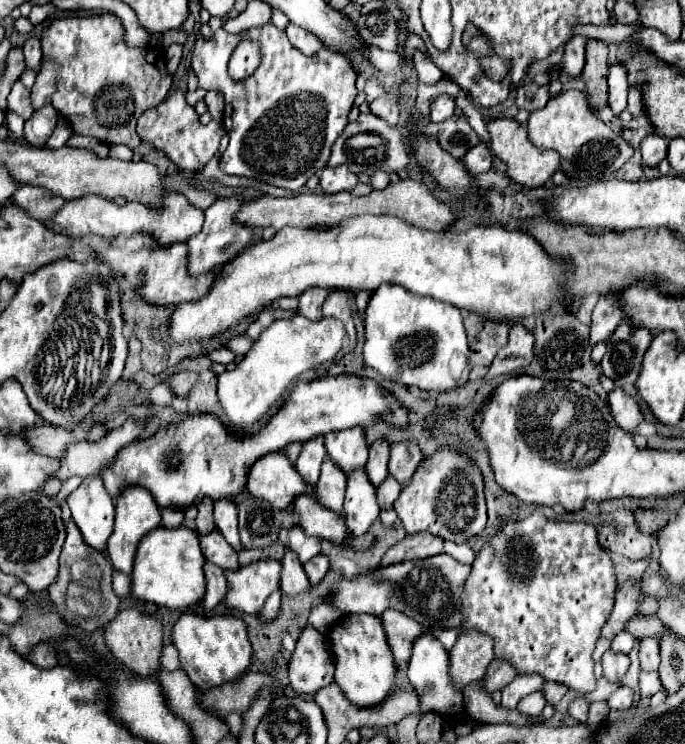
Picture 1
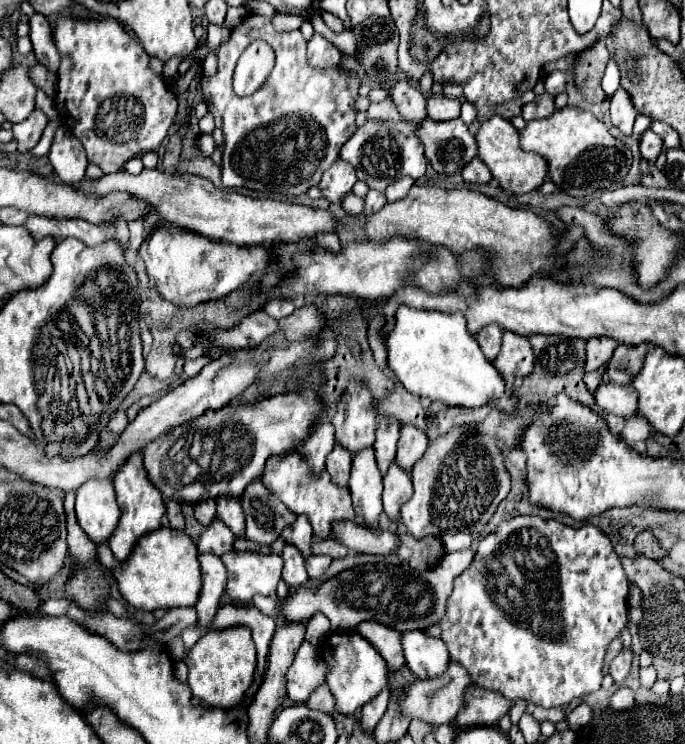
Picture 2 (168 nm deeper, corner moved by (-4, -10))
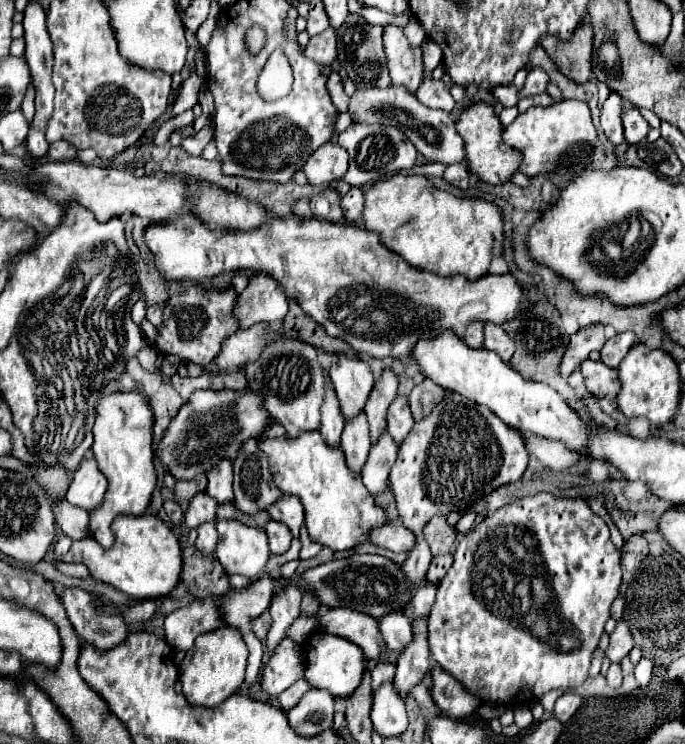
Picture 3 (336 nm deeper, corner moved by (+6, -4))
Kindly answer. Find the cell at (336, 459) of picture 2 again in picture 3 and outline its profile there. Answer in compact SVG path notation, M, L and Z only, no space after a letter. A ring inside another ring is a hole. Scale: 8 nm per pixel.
M326 376L326 398L322 404L322 426L320 434L328 446L338 446L344 430L344 418L338 414L338 400L334 400L334 390L330 390L330 380Z

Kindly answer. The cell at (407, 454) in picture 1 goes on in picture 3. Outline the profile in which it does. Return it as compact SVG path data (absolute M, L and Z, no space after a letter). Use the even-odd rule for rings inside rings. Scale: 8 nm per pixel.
M396 398L394 404L388 408L388 434L396 444L402 444L410 434L412 426L416 424L406 398Z

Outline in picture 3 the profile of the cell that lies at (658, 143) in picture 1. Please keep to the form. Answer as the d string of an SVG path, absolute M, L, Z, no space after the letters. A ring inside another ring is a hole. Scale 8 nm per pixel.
M632 106L624 108L622 122L624 122L624 138L628 144L638 144L640 140L646 138L648 130L650 130L648 122L640 116L638 108L632 108Z

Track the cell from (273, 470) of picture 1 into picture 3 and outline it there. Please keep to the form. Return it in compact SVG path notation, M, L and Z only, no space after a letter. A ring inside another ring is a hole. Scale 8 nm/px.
M310 432L310 434L302 434L302 438L262 438L258 442L260 450L268 456L268 464L270 464L270 472L272 472L272 480L278 486L278 490L282 490L286 496L298 496L304 512L306 512L306 528L308 534L314 542L328 546L332 550L348 550L364 540L368 540L368 530L378 528L386 522L384 512L374 504L374 498L370 496L370 492L364 488L360 476L350 474L342 448L330 448L326 446L326 442L322 442L320 432Z

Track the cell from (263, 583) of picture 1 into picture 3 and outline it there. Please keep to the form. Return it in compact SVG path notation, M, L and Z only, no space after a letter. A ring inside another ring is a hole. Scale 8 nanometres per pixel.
M218 520L216 560L228 576L258 578L270 560L268 538L260 528L250 528L234 520Z

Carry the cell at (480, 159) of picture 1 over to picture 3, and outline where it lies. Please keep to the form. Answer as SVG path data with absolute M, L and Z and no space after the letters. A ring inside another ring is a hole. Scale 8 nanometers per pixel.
M460 162L460 164L452 164L446 168L444 172L444 180L466 190L468 188L468 180L470 180L470 170L468 170L468 164L466 162Z

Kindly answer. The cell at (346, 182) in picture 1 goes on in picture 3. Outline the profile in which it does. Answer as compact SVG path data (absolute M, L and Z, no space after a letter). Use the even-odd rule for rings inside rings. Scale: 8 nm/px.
M328 142L318 148L306 162L304 174L312 186L328 186L336 180L342 180L348 170L348 154L338 144Z

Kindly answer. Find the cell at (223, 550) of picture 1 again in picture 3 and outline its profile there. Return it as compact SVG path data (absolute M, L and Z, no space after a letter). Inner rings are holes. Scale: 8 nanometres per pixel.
M204 492L198 494L190 504L188 504L188 512L184 516L184 524L188 530L196 530L198 526L206 524L206 522L216 522L216 502L214 498L206 496Z

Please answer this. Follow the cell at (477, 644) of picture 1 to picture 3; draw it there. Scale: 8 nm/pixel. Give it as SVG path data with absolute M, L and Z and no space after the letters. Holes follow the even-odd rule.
M306 678L294 682L294 686L290 686L288 690L284 690L284 692L278 696L278 700L280 700L280 704L282 704L282 710L294 708L294 706L300 702L300 698L302 698L310 688L312 688L312 686L308 684Z

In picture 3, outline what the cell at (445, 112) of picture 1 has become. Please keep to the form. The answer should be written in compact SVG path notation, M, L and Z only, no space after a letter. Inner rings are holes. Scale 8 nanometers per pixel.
M426 78L422 82L422 86L416 92L416 98L428 108L438 108L444 112L452 112L454 104L456 104L454 98L450 96L450 92L444 90L444 84L434 78Z

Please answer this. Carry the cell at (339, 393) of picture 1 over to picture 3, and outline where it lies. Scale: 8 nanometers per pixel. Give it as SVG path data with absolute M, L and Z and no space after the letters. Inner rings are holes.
M196 390L190 400L170 420L162 440L156 446L156 456L164 470L176 480L190 480L206 474L220 460L234 462L240 446L248 438L260 438L270 426L270 414L262 398L252 390Z

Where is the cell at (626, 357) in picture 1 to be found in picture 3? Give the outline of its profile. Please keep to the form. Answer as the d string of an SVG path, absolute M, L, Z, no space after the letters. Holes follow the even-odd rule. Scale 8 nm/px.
M622 332L622 334L616 334L614 338L606 340L606 344L600 350L602 362L610 368L618 368L618 364L624 360L624 356L634 346L634 342L636 342L636 336L630 332Z

